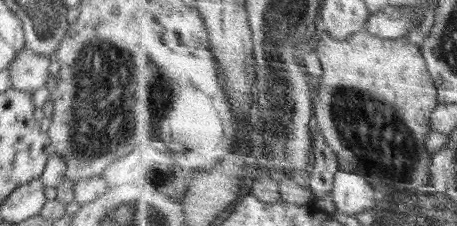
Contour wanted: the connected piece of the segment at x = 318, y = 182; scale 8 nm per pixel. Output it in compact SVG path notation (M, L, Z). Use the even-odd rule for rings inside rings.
M314 125L314 156L316 157L309 188L317 198L323 199L332 195L335 189L337 175L342 171L339 155L329 146L322 130Z

